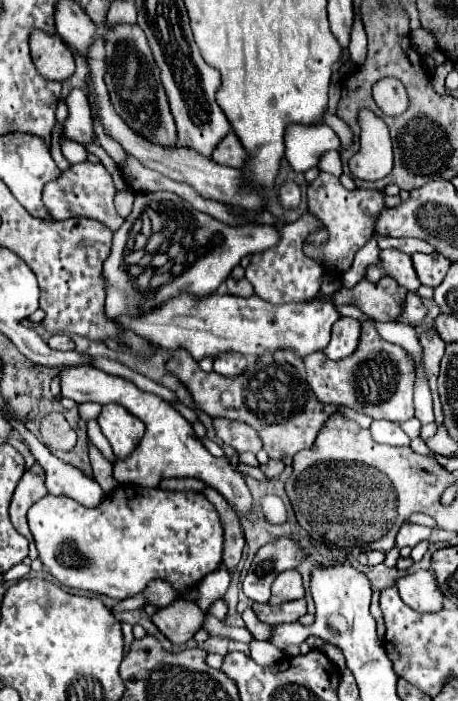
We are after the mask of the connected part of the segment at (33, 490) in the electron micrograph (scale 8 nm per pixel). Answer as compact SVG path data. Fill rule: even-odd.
M36 463L32 465L20 479L12 503L10 503L10 519L12 525L16 527L18 533L22 533L29 541L29 558L35 560L38 558L38 551L33 539L28 523L26 523L26 511L46 495L46 487L44 487L44 473L42 467Z

